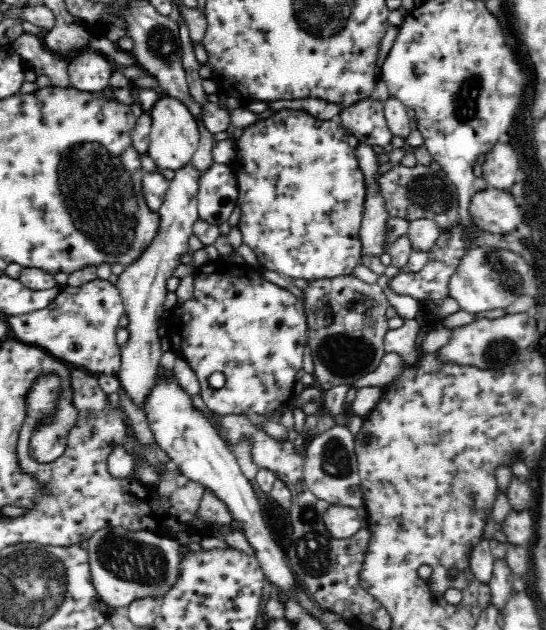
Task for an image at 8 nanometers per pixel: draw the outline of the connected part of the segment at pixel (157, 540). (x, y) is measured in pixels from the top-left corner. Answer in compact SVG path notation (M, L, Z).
M107 526L88 541L92 581L109 609L127 609L139 600L163 600L181 576L184 547L175 539Z

